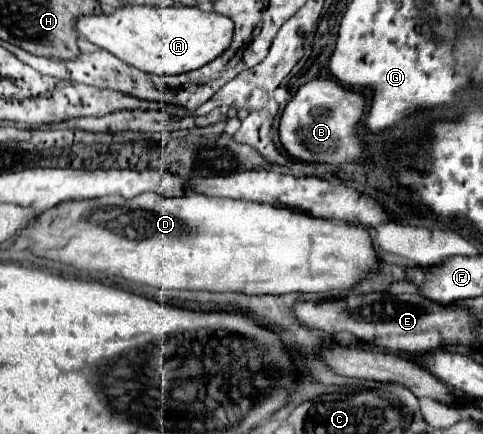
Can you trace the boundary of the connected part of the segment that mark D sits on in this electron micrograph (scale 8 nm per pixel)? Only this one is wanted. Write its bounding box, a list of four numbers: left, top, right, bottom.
[20,193,380,295]

